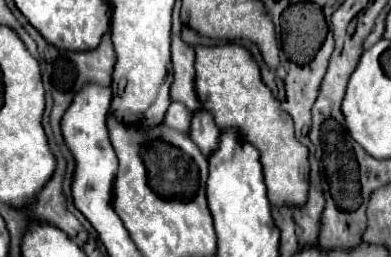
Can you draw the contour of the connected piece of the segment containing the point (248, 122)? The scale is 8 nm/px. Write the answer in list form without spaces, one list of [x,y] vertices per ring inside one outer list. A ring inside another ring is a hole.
[[[240,44],[196,46],[196,94],[202,108],[210,110],[220,130],[236,128],[242,138],[260,150],[268,200],[280,204],[304,204],[308,196],[308,148],[294,136],[292,118],[278,106],[270,88],[260,78],[252,54]]]

